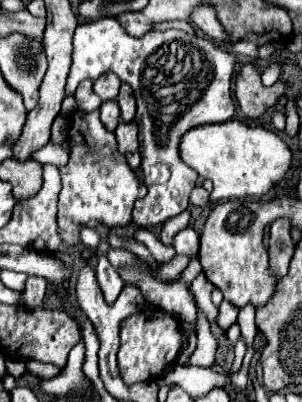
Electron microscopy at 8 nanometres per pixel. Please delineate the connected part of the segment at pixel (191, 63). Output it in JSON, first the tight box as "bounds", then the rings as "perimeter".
{"bounds":[67,18,235,228],"perimeter":[[[105,18],[99,22],[87,22],[79,24],[73,36],[73,64],[67,78],[67,92],[71,94],[79,82],[91,80],[95,82],[99,76],[113,72],[117,74],[125,84],[133,88],[135,100],[137,100],[137,114],[135,124],[139,126],[141,136],[141,171],[144,172],[144,183],[147,186],[147,196],[139,198],[133,206],[133,222],[143,228],[153,228],[157,224],[163,224],[171,216],[181,214],[189,206],[189,194],[197,186],[199,174],[189,168],[181,156],[179,156],[179,142],[185,132],[191,128],[197,128],[201,124],[215,124],[215,122],[227,122],[233,112],[235,104],[231,98],[231,74],[233,74],[235,56],[227,50],[217,48],[209,38],[203,36],[189,36],[183,30],[153,30],[145,34],[143,38],[129,36],[115,18]]]}

